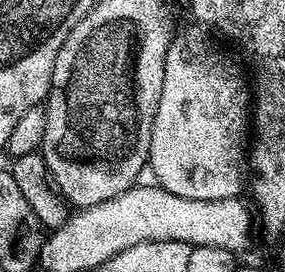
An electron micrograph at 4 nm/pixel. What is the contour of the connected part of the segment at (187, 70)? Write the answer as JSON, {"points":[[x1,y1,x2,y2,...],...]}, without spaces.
{"points":[[193,27,183,36,175,35,166,51,164,86,152,126,148,163,156,172,157,187,180,194,180,198,241,197,242,183,248,180,252,88,241,66,210,41,211,33]]}

